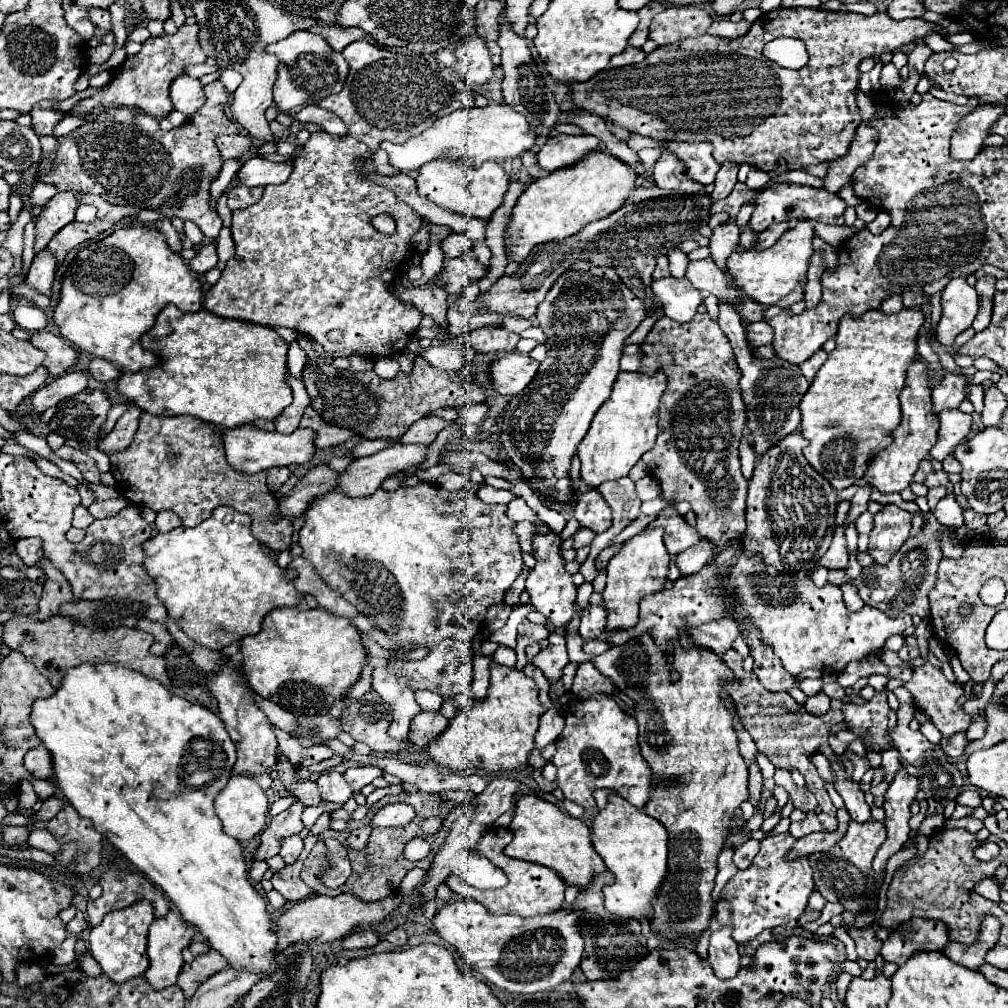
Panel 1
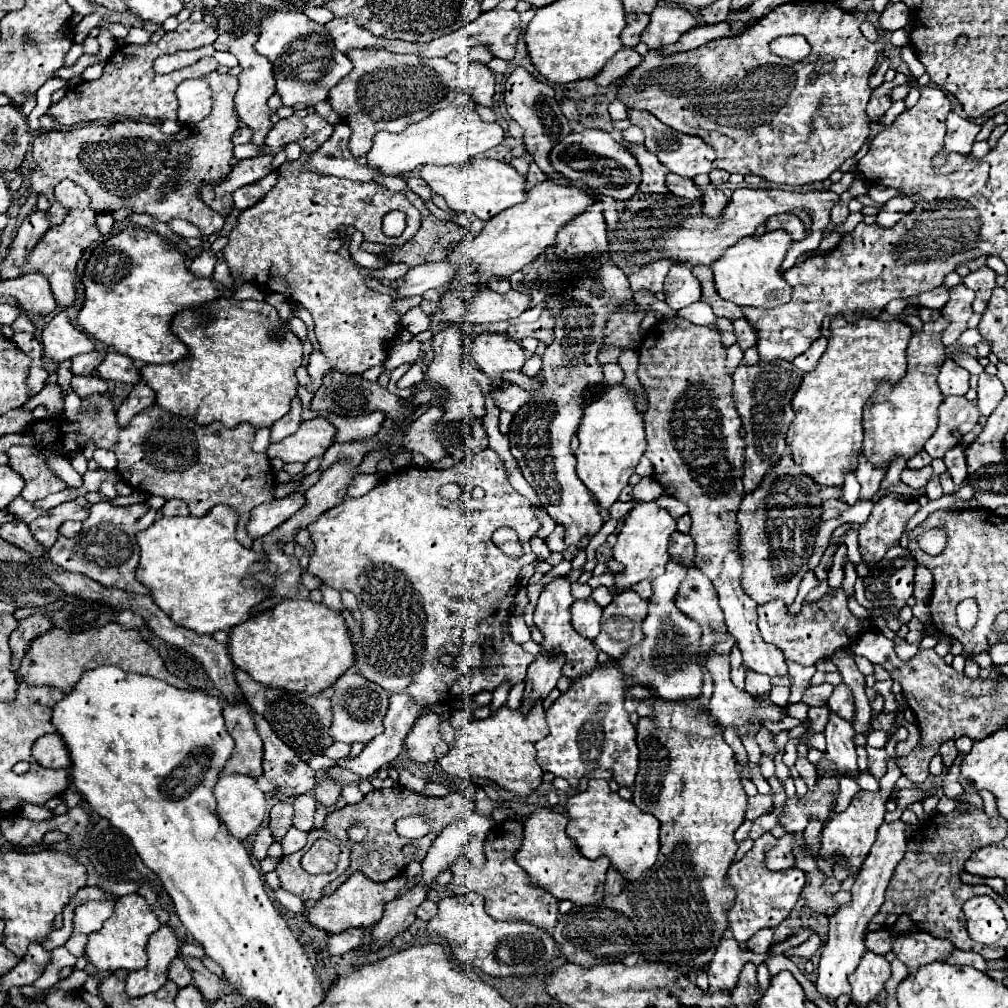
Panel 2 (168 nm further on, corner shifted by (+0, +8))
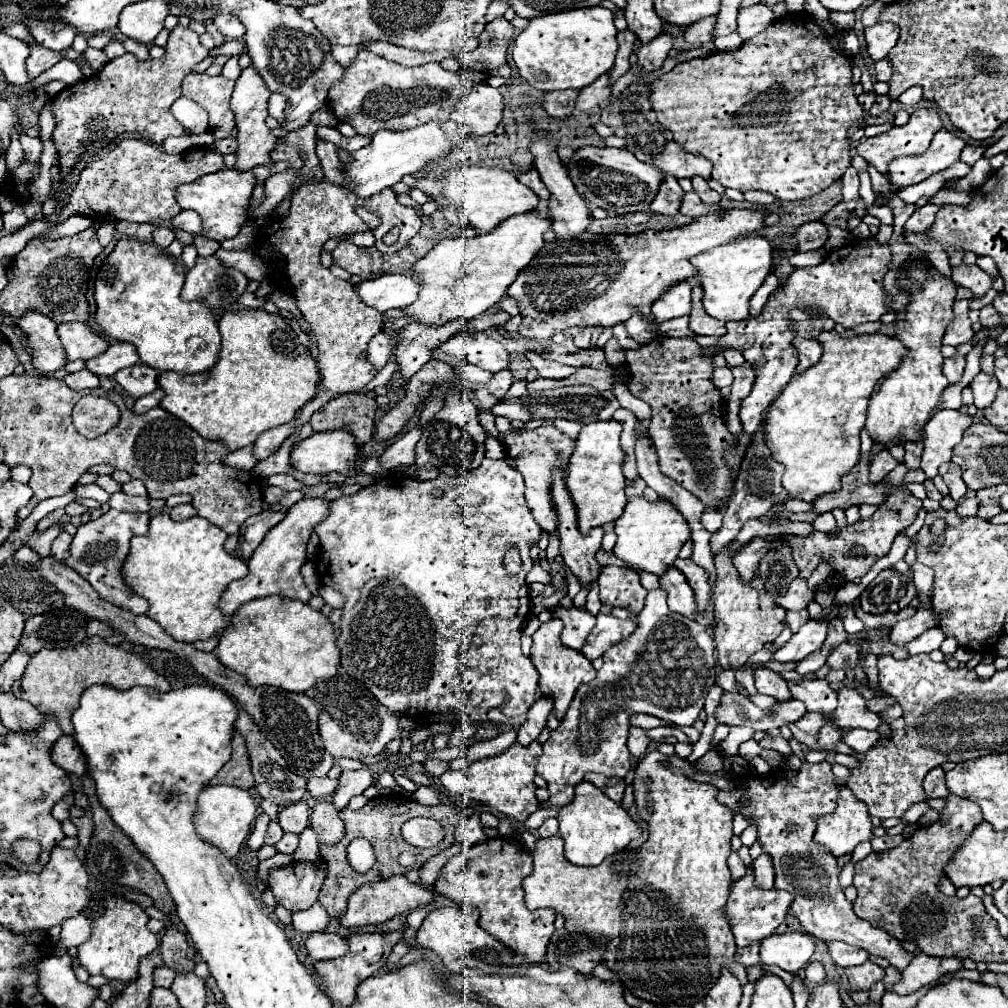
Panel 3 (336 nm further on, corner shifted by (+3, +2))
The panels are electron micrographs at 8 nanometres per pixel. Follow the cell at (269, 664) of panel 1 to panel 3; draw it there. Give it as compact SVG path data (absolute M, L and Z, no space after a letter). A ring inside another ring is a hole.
M271 595L263 599L253 599L241 605L233 613L231 625L223 631L219 645L215 647L215 655L225 667L245 675L251 687L271 685L271 687L279 687L279 689L293 691L293 693L305 693L307 689L315 687L319 681L337 675L341 651L335 643L335 627L321 611L297 599Z

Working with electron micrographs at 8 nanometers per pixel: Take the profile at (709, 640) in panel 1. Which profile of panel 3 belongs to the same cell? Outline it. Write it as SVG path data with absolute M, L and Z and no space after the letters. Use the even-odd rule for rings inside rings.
M673 567L659 581L661 581L661 587L669 595L669 609L673 609L675 613L681 613L681 615L685 615L689 619L697 619L695 593L693 593L691 585L687 583L685 575L679 569Z

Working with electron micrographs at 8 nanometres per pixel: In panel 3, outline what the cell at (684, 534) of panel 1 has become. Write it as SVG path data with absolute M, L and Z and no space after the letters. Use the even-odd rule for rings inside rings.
M679 557L673 565L675 565L681 573L685 573L689 585L693 585L693 591L697 593L697 607L699 607L697 613L699 613L699 617L701 617L703 611L705 611L705 607L707 607L709 593L711 593L711 587L709 587L709 583L707 583L707 579L709 579L707 571L705 571L703 567L699 567L693 559L681 559L681 557Z

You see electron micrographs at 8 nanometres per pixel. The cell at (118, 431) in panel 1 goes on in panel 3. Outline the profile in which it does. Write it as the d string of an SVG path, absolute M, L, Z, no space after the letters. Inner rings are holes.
M155 389L153 393L149 393L149 395L141 397L141 399L137 399L137 401L135 401L135 405L133 405L133 413L145 413L145 411L149 411L149 409L157 407L157 405L161 403L163 395L165 395L165 393L163 393L161 389Z

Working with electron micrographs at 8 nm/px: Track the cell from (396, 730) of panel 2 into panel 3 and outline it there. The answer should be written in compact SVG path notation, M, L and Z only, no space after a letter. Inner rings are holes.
M363 765L357 771L343 771L337 793L331 799L333 805L337 809L343 809L353 795L363 793L371 783L373 783L373 767L369 767L369 765Z

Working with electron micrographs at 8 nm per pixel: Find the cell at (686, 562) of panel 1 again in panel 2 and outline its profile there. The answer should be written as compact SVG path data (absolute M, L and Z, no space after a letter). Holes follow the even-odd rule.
M670 559L670 563L666 565L666 573L656 577L652 581L652 597L650 597L650 609L648 609L648 617L642 623L642 631L644 631L644 641L636 647L630 647L622 659L612 665L612 667L596 667L588 677L580 677L576 683L572 683L572 687L562 693L554 705L546 711L548 717L548 725L550 725L550 735L542 741L536 743L536 751L538 751L538 765L542 767L542 771L554 773L556 777L562 777L570 783L570 787L578 787L578 781L582 779L584 773L590 773L594 769L608 769L614 773L614 781L618 785L624 787L632 787L636 771L638 771L638 747L636 747L636 729L632 727L628 713L624 709L624 693L634 687L634 685L642 685L642 687L650 687L654 689L654 693L664 699L664 701L682 701L682 703L692 703L700 697L702 693L702 683L704 683L704 673L702 667L698 665L696 657L704 655L700 651L700 625L692 619L688 619L686 615L682 615L676 605L674 605L674 595L678 591L680 581L686 577L686 567L676 563L674 559Z

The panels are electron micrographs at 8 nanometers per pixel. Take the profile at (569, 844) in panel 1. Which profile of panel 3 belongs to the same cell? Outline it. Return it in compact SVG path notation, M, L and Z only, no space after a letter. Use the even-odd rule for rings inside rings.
M657 749L655 751L649 751L645 753L645 757L637 763L635 767L635 779L633 779L633 791L635 795L641 795L637 797L637 811L669 811L669 823L665 821L655 821L655 823L649 823L649 839L637 849L635 855L611 855L607 857L601 865L597 867L577 867L573 865L571 861L565 859L563 855L563 839L559 835L553 835L553 837L541 837L537 839L535 843L535 849L533 849L533 871L531 875L527 875L521 883L523 891L525 891L525 905L529 909L541 909L541 907L551 907L555 911L559 911L563 917L565 917L565 929L567 931L573 931L573 933L587 933L589 937L593 937L595 941L601 941L601 943L607 943L609 945L609 953L603 957L603 961L607 963L607 967L611 971L617 973L617 979L623 981L623 985L633 993L637 995L639 999L645 999L645 1001L651 1001L651 1003L657 1003L657 1005L667 1005L667 1003L685 1003L685 1005L693 1005L695 1001L701 1001L705 997L705 993L711 989L713 981L717 981L717 973L719 973L719 967L725 965L731 969L731 973L737 977L743 985L749 981L747 979L747 971L743 965L729 965L733 961L733 955L735 955L735 937L731 933L731 925L729 925L729 919L727 919L727 913L725 913L725 903L727 903L727 897L729 897L729 887L731 887L731 871L727 867L727 857L731 853L731 837L733 837L733 811L725 805L721 805L717 801L717 795L719 795L719 789L713 785L713 783L701 783L697 779L691 779L687 773L695 773L695 771L701 771L697 769L697 763L691 763L687 761L685 757L679 757L679 755L663 755L659 753Z

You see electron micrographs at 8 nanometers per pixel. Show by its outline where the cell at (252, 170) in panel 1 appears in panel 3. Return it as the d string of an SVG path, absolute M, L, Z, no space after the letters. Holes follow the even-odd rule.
M221 169L215 175L205 175L195 183L181 185L175 193L177 203L183 209L193 209L201 215L203 221L203 237L223 241L231 239L239 233L239 227L247 221L245 205L249 205L253 185L255 185L253 171L237 171L237 169Z

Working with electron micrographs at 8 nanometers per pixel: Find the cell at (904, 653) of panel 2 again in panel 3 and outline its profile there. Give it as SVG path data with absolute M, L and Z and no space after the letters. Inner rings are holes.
M937 627L929 629L929 631L925 631L923 635L915 637L913 641L909 641L909 643L905 645L907 653L909 653L909 655L917 655L917 653L931 653L933 649L939 649L939 645L943 643L945 635L941 635L941 631L937 631L937 633L935 633L935 631L937 631Z

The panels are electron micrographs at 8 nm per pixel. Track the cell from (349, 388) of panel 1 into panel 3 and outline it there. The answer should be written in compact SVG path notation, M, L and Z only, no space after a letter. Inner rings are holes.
M341 393L331 401L327 401L311 417L309 423L313 431L335 429L347 423L357 445L363 445L371 441L371 429L373 429L377 411L379 411L379 405L373 397L367 397L365 393Z

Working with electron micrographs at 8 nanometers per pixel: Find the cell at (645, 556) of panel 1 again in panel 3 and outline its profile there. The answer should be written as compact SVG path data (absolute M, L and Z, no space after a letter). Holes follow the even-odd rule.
M633 497L627 501L627 507L623 515L615 521L615 533L617 533L617 543L613 553L627 565L653 573L661 577L677 559L681 545L689 539L691 531L683 515L667 501L659 503L649 503L645 497Z

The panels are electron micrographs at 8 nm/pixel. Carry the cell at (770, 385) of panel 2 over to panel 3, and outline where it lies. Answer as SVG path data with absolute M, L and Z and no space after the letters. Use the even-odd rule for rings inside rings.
M763 419L759 429L757 429L757 433L753 435L753 441L747 445L747 451L743 455L743 461L741 461L741 467L739 467L739 475L737 475L737 493L733 493L733 497L727 503L727 509L725 509L725 515L723 515L723 525L721 525L719 531L711 533L709 545L711 545L713 553L717 553L717 549L723 549L727 543L731 543L737 537L737 533L741 531L741 527L749 519L763 517L775 505L779 493L783 491L783 485L781 485L783 471L785 471L785 465L775 461L771 449L767 447L767 441L765 441L765 419Z

